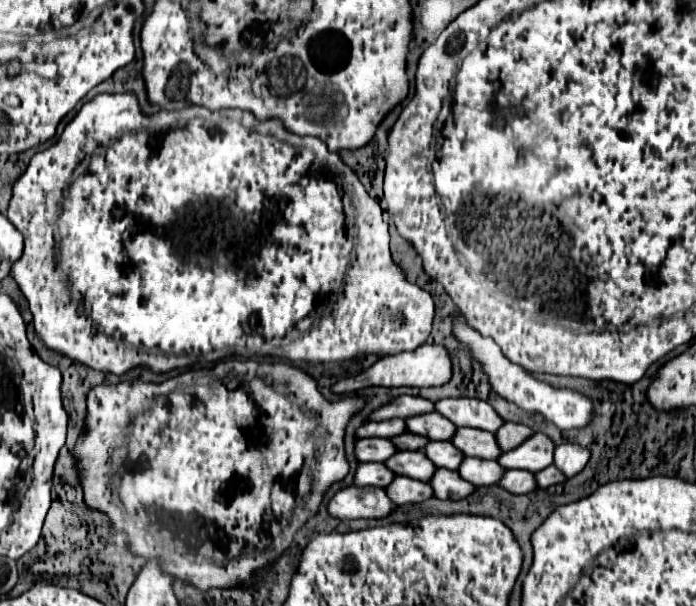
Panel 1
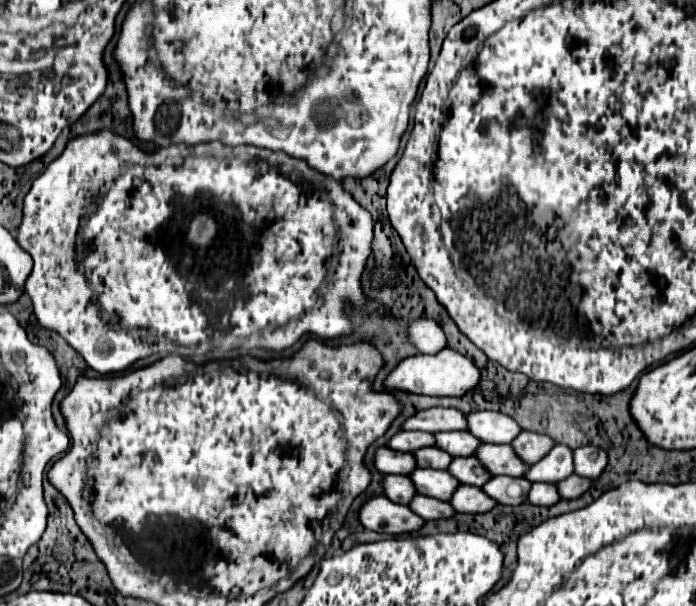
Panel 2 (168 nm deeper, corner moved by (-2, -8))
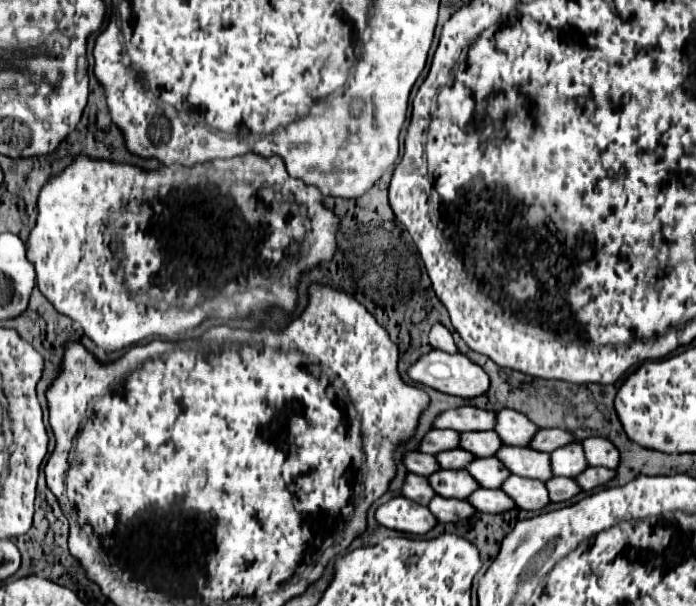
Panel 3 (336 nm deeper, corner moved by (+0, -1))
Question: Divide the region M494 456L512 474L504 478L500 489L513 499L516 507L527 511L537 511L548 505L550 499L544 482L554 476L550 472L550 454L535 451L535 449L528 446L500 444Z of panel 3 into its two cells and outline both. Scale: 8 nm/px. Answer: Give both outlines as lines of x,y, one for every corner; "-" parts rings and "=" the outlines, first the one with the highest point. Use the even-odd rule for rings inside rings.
500,444
494,454
511,474
545,482
553,477
550,472
550,454
535,451
528,446
=
508,475
500,489
513,499
516,507
527,511
541,510
550,502
544,482
537,479

